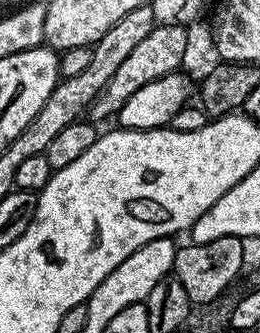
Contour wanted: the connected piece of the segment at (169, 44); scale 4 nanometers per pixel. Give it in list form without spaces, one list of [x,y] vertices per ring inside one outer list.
[[[158,24],[148,34],[148,38],[143,38],[136,47],[133,48],[132,54],[128,54],[128,59],[116,69],[116,74],[108,80],[106,89],[91,102],[88,109],[88,116],[91,121],[106,120],[117,117],[118,111],[136,94],[136,90],[141,90],[148,86],[148,82],[156,82],[156,78],[164,78],[169,72],[179,71],[183,66],[182,59],[186,56],[186,47],[189,46],[190,40],[186,37],[187,29],[180,24]]]

